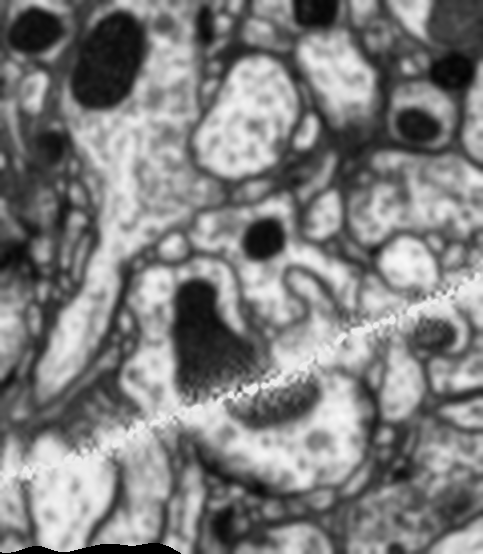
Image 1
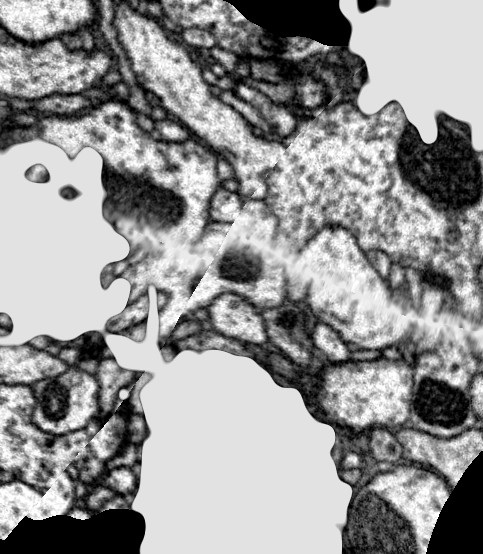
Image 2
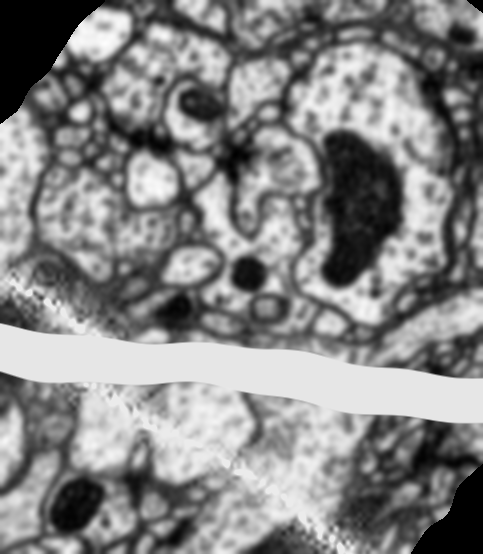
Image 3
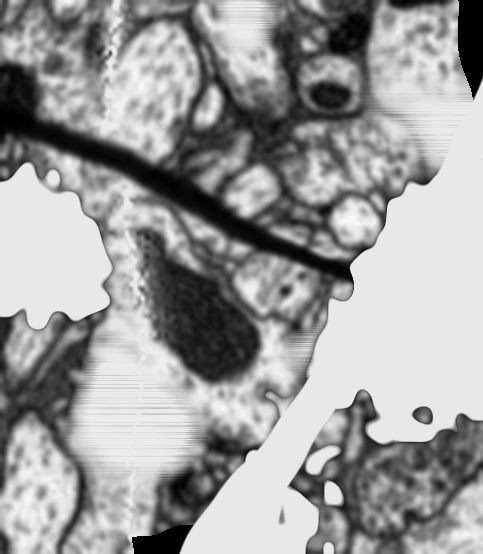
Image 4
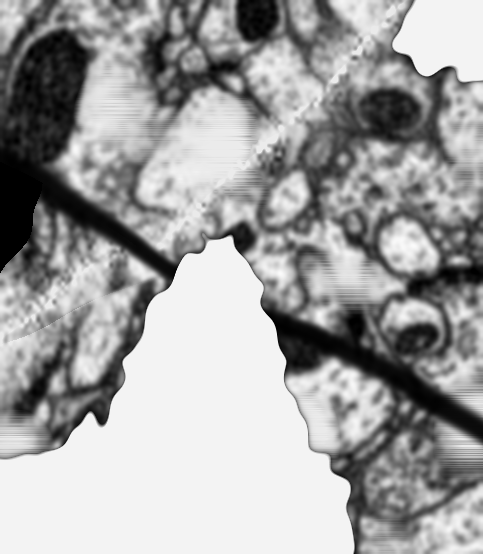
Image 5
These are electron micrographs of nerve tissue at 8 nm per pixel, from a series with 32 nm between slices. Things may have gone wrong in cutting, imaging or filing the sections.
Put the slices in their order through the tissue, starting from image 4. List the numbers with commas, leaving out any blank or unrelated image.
4, 1, 2, 3, 5

